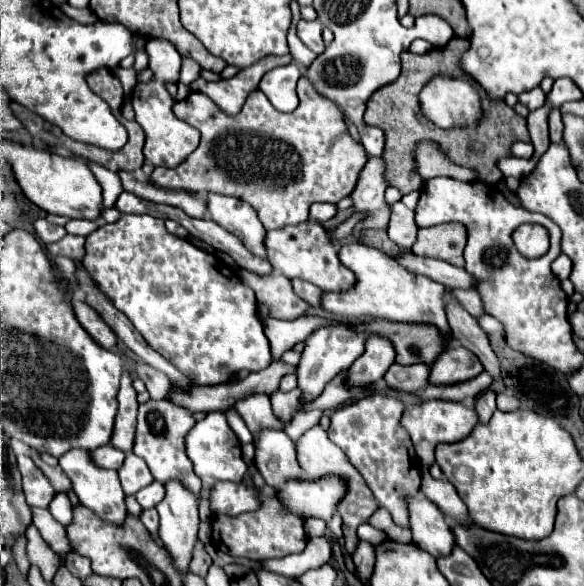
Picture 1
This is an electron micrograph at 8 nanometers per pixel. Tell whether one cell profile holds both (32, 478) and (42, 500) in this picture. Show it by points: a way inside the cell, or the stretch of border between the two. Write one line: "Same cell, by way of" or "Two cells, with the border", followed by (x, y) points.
Same cell, by way of (38, 491)

